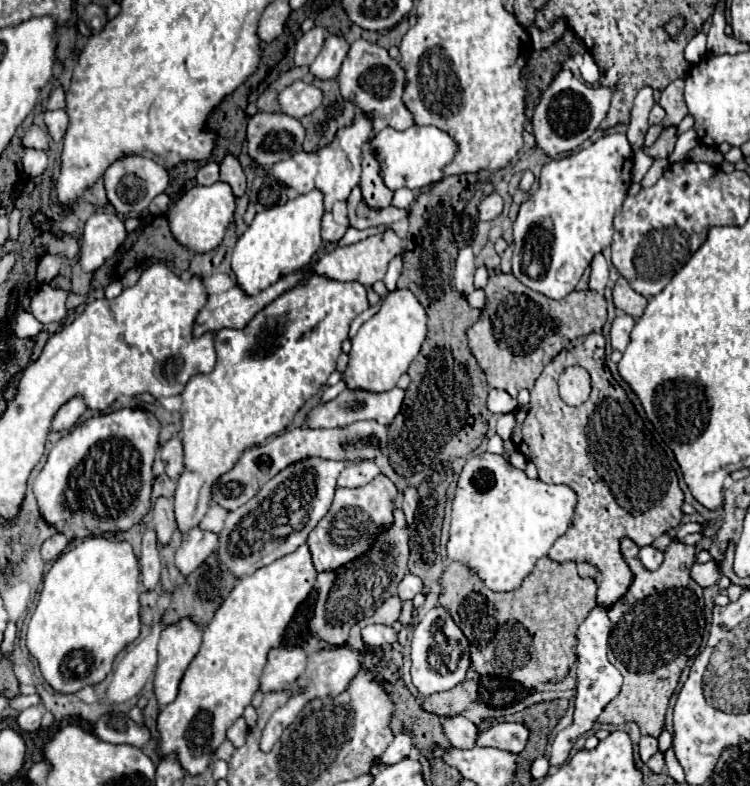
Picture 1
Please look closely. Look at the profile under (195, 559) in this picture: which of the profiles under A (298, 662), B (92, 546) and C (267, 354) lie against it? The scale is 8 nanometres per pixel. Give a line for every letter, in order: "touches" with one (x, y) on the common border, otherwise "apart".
A: apart
B: apart
C: touches (190, 529)

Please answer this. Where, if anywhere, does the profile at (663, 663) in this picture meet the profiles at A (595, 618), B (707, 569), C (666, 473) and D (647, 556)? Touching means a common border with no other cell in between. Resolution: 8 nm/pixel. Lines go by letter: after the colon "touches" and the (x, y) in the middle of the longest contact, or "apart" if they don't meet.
A: touches (612, 664)
B: touches (693, 578)
C: touches (629, 567)
D: touches (644, 565)

